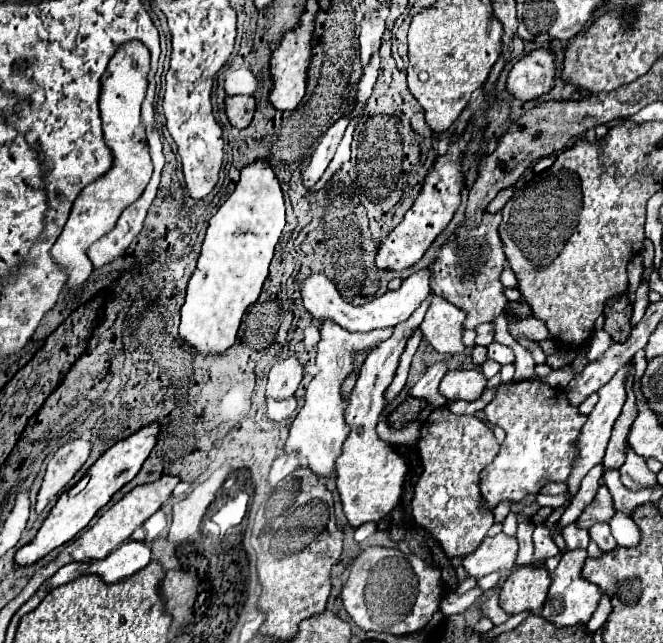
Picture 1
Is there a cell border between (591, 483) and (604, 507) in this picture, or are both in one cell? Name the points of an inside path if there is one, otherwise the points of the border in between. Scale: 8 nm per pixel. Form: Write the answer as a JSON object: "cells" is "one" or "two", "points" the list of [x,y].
{"cells":"two","points":[[576,521],[577,517],[584,511],[584,508],[594,501],[602,484]]}

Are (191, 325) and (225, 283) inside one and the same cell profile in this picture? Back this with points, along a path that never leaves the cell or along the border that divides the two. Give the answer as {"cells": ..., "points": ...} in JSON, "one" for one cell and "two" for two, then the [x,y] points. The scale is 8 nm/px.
{"cells":"one","points":[[214,307]]}

